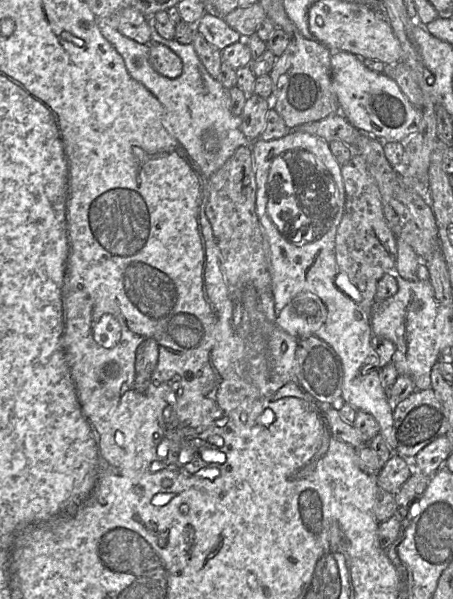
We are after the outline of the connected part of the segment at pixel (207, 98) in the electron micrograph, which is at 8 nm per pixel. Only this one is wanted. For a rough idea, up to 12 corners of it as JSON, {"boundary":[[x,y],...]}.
{"boundary":[[97,18],[129,75],[162,104],[165,127],[209,178],[243,145],[229,89],[191,44],[152,43],[183,63],[156,72],[150,44]]}

